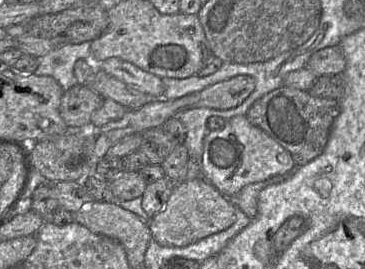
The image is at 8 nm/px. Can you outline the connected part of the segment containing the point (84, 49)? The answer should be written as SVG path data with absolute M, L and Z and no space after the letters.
M91 42L68 44L54 48L38 58L38 66L34 74L53 77L65 91L77 83L73 72L76 61L90 57Z

